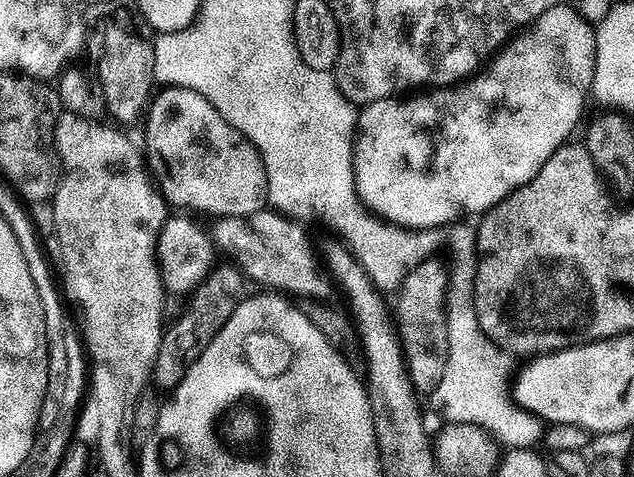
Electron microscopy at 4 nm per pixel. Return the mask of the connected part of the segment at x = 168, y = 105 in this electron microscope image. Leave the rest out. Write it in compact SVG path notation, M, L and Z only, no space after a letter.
M164 86L159 89L151 97L150 103L146 108L144 120L144 144L143 147L153 152L160 159L160 164L164 167L164 177L158 180L158 187L161 196L173 209L176 210L192 210L194 208L198 212L210 212L212 216L247 216L249 218L258 212L265 211L268 204L268 183L266 182L266 166L262 162L262 158L258 154L258 150L247 138L234 126L230 126L230 122L226 122L226 118L222 118L222 114L218 114L218 110L214 110L214 106L210 106L210 102L206 102L206 98L202 98L202 94L198 94L189 88L178 88L175 86Z

